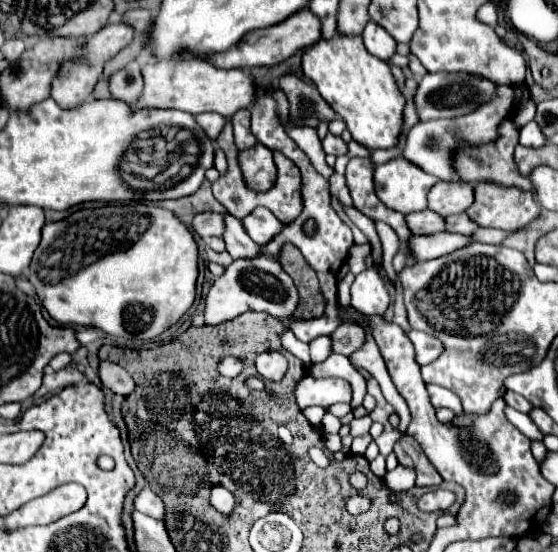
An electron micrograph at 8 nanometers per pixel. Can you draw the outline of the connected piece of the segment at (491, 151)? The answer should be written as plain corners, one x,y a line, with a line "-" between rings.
504,120
500,126
500,138
496,142
490,144
482,144
482,146
466,146
462,150
458,150
454,154
454,164
456,164
456,172
460,176
460,180
476,184
476,182
492,182
498,186
514,186
526,192
534,192
534,186
530,182
530,178
522,176
516,168
514,162
514,148
518,144
518,130
514,126
512,120

